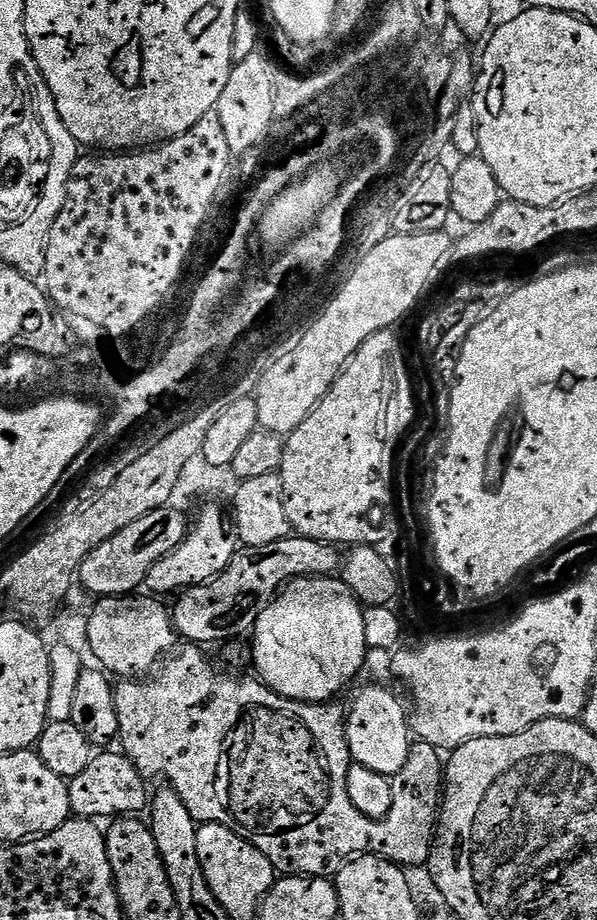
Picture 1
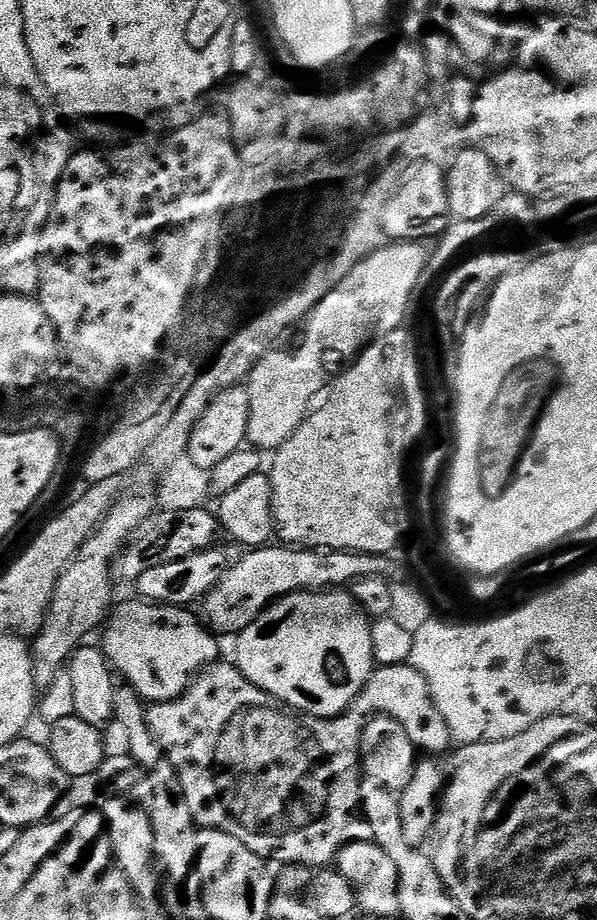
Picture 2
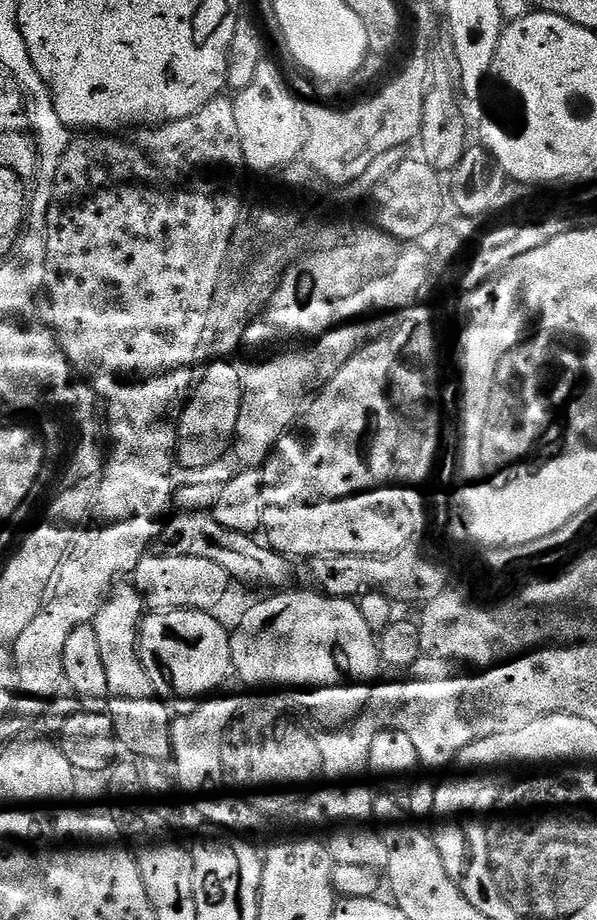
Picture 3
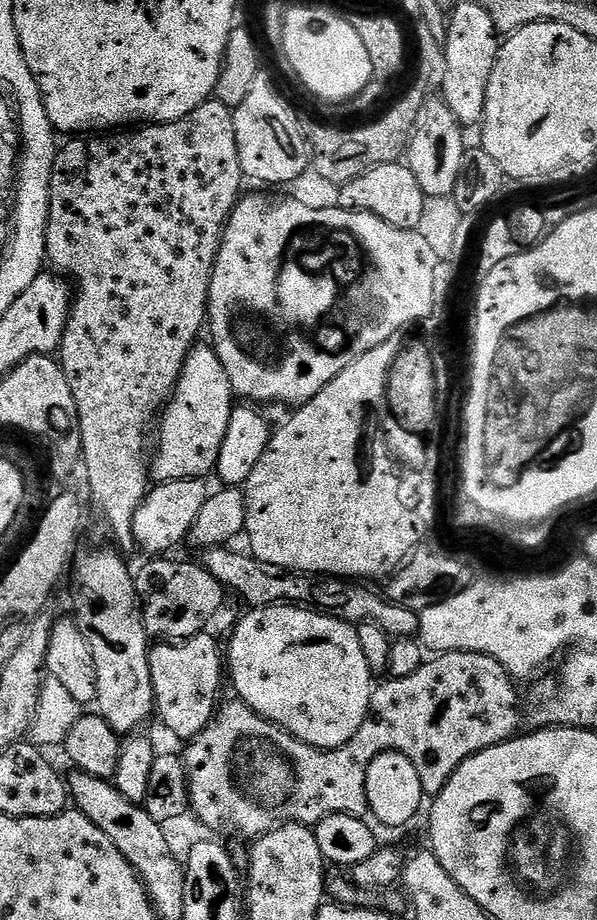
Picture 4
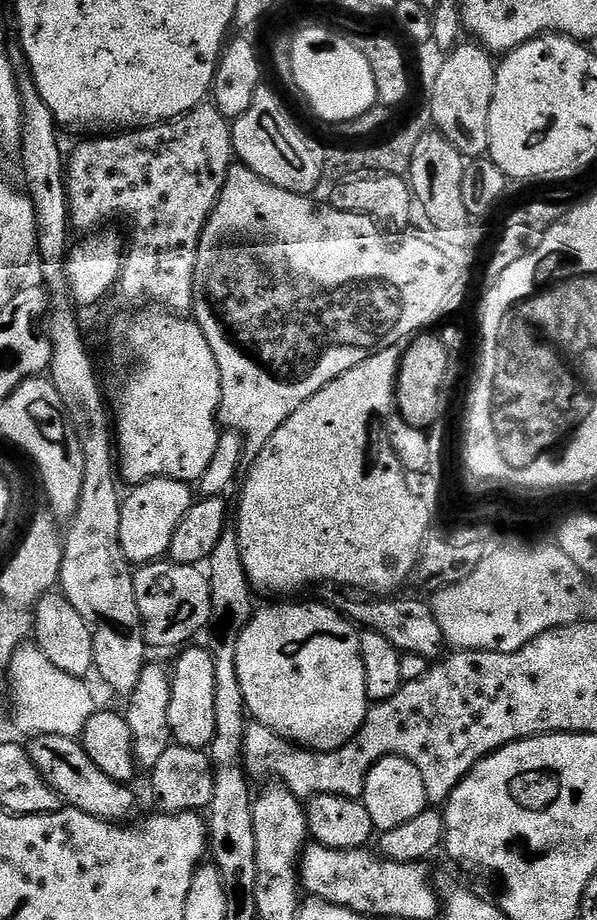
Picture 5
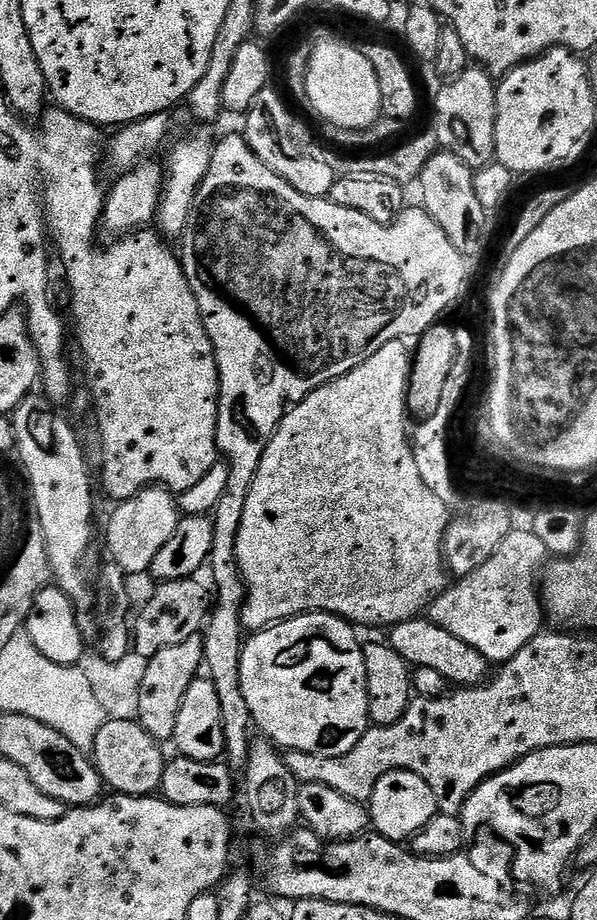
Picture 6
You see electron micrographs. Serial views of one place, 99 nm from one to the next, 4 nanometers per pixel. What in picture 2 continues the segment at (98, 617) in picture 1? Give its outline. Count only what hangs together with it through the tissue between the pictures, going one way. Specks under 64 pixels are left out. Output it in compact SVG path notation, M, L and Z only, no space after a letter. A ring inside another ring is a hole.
M135 599L119 601L109 613L103 629L104 654L141 699L153 703L176 700L187 692L192 679L219 659L219 639L185 607Z

